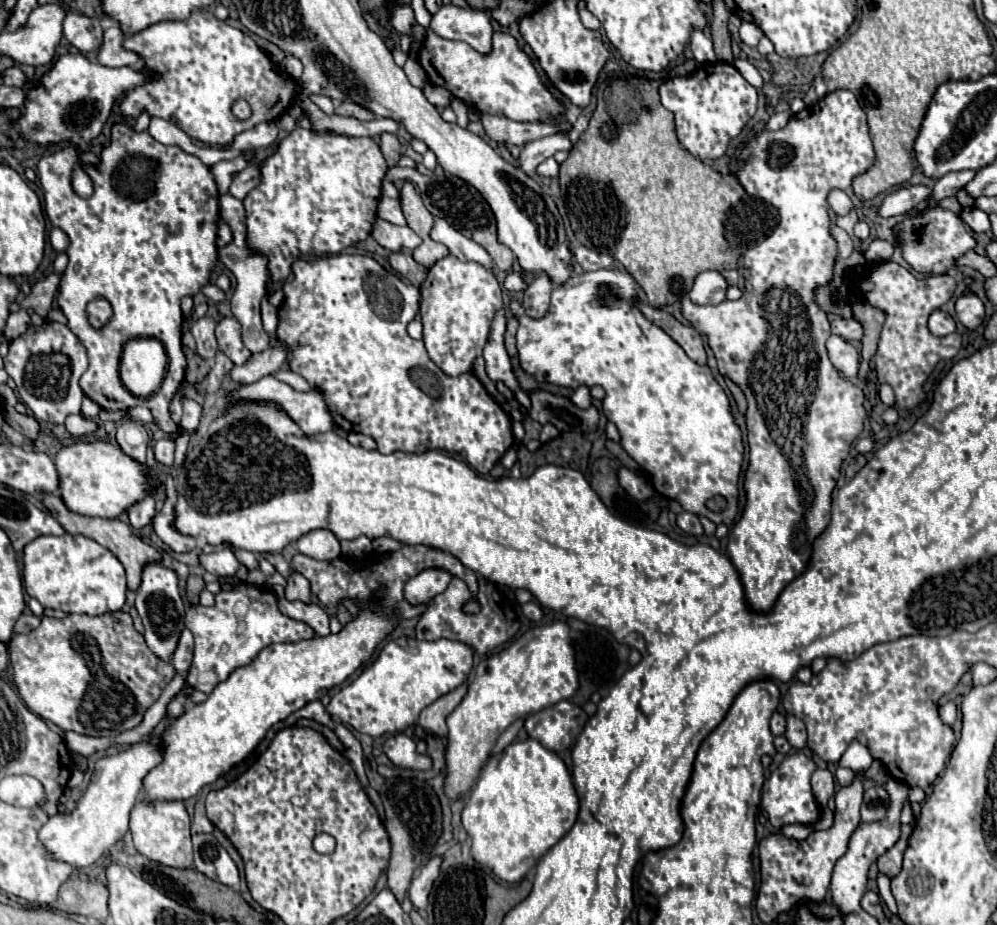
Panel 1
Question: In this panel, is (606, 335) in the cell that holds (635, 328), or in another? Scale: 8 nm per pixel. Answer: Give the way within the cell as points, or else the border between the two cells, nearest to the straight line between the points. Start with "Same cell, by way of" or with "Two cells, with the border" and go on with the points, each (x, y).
Same cell, by way of (631, 332)

